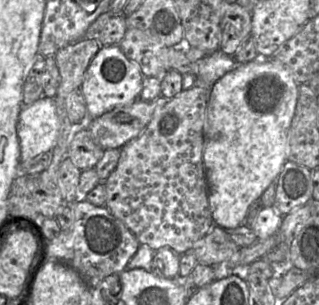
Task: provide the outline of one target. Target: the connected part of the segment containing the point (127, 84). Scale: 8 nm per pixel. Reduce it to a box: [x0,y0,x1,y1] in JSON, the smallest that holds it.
[80,45,143,119]

